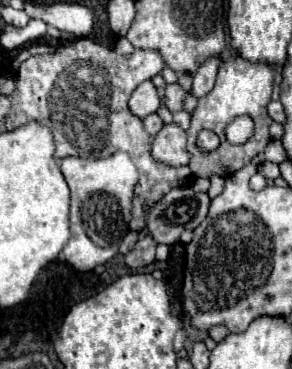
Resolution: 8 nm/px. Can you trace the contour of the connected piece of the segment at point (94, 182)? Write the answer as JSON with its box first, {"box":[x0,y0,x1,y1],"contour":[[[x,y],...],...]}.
{"box":[60,152,138,272],"contour":[[[116,152],[110,158],[62,158],[60,170],[70,188],[70,232],[72,238],[64,246],[66,262],[78,272],[90,272],[98,264],[108,262],[118,254],[122,238],[128,234],[132,212],[132,192],[138,180],[136,166],[126,152]]]}

